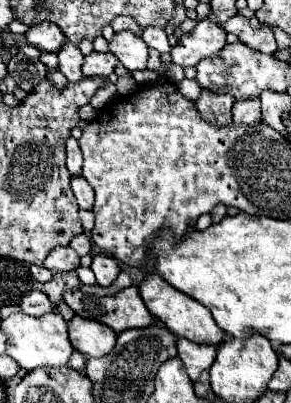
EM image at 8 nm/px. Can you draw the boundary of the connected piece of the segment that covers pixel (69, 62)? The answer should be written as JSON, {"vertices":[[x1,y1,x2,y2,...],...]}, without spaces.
{"vertices":[[65,41,63,49,57,53,57,57,59,57,59,71,61,71,71,83,83,79,83,73,81,73,83,55,81,55,81,51,79,51,73,43]]}

